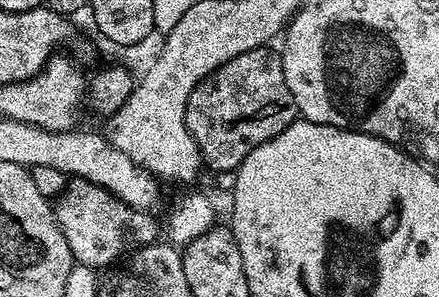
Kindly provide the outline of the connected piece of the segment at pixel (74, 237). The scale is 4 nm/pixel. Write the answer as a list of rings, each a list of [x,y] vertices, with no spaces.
[[[84,178],[74,179],[56,197],[55,215],[63,238],[69,243],[74,261],[94,270],[108,269],[116,265],[134,245],[152,244],[158,239],[157,224],[149,217],[152,215],[148,211],[132,208],[106,188]]]

